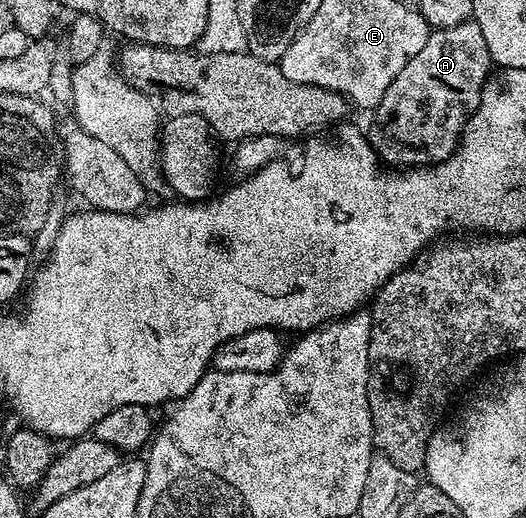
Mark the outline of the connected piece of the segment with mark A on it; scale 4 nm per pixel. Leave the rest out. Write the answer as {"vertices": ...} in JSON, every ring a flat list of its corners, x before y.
{"vertices":[[471,20,456,24,456,28,430,33,428,44,424,44,424,48,420,48,420,52,416,52,416,56,412,56,404,68,400,68,400,76,388,84,380,104,372,111,374,127,368,130,368,137,379,159,390,168,425,168,445,162,457,150,462,129,480,104,482,85,491,73,488,43,484,40,484,32,480,32,480,24]]}

